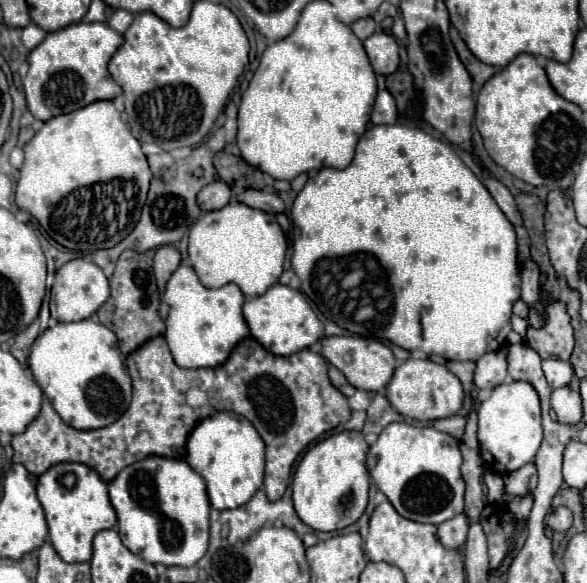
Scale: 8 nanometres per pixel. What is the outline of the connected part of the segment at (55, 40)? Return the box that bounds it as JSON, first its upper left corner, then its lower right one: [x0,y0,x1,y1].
[23,22,123,120]

